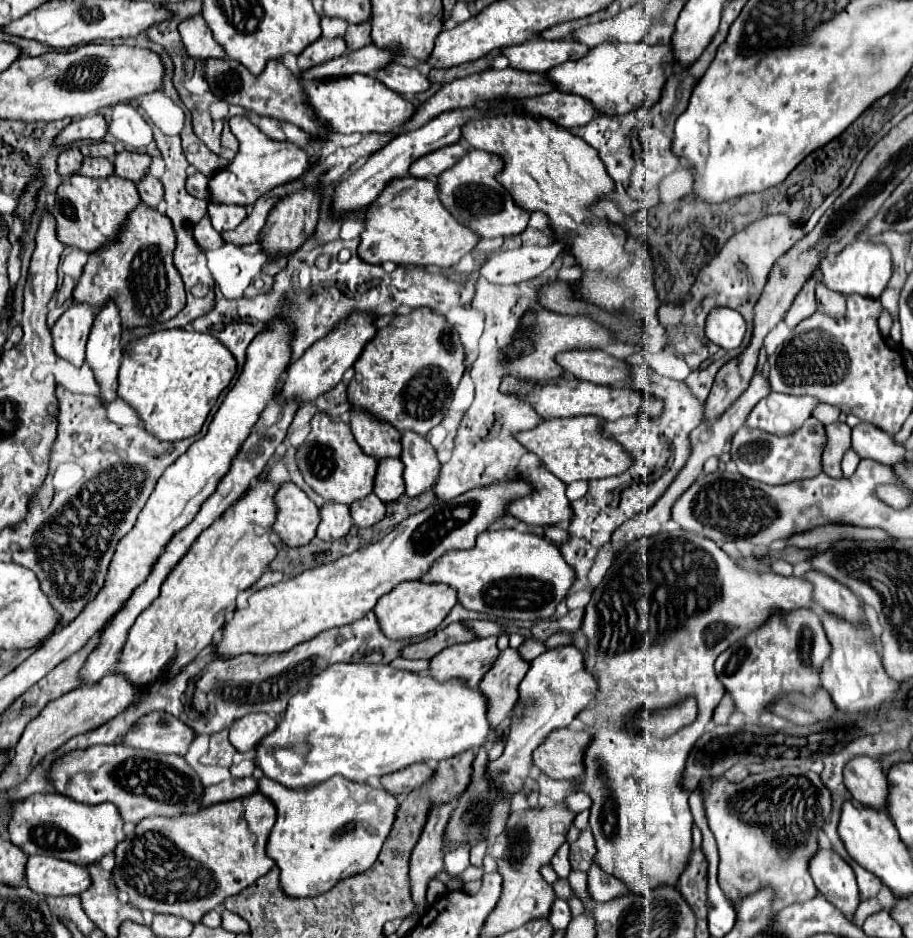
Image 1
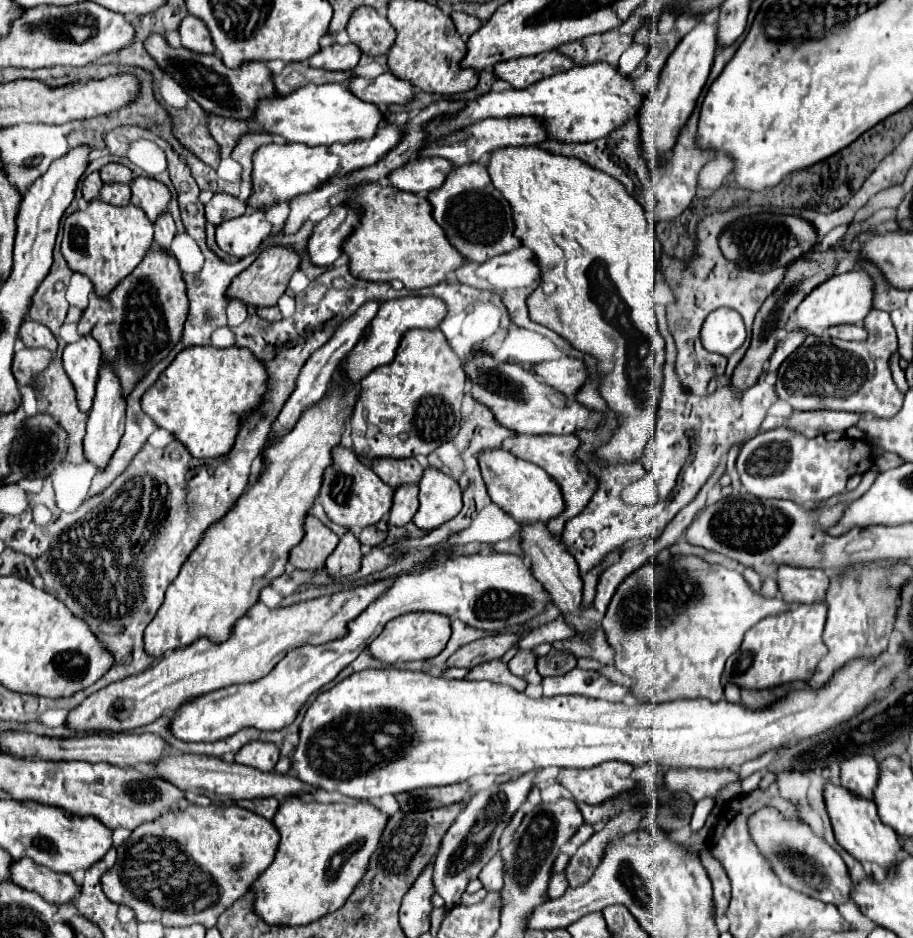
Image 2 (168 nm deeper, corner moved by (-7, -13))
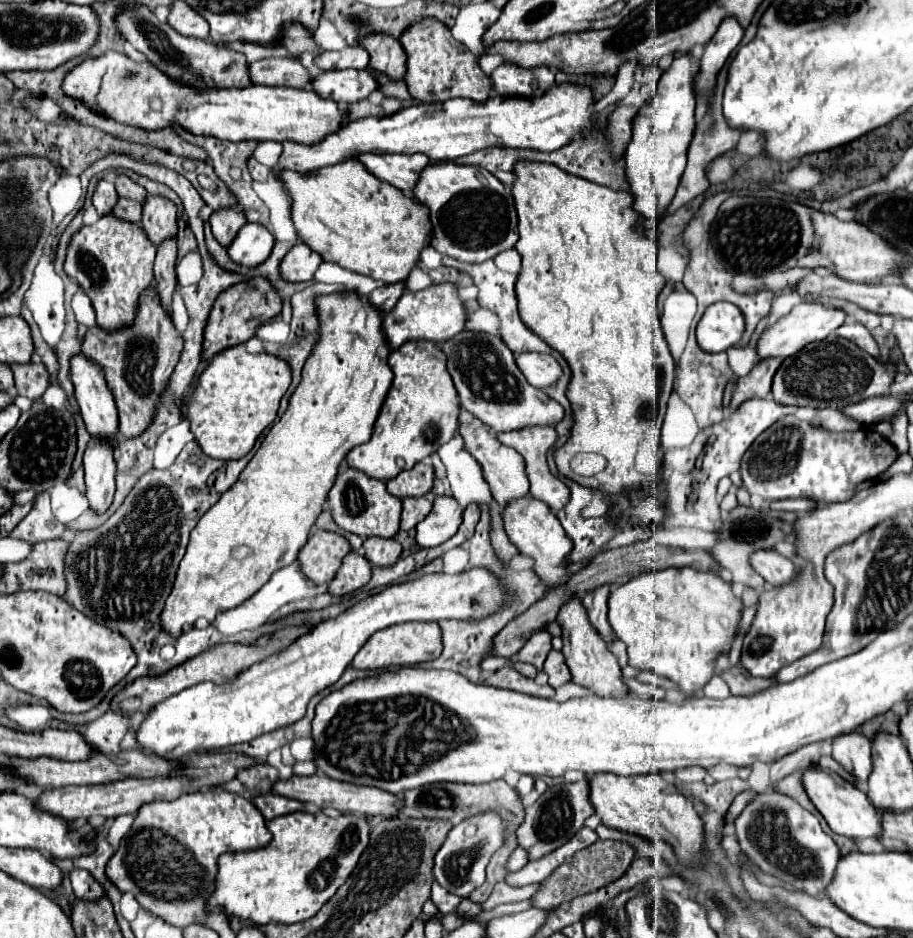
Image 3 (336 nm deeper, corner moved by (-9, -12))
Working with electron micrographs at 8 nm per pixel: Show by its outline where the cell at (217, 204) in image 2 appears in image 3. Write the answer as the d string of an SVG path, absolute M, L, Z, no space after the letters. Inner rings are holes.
M222 209L222 211L212 213L210 225L212 225L214 239L216 239L222 247L228 247L228 245L234 241L234 235L246 225L246 217L242 215L242 211Z

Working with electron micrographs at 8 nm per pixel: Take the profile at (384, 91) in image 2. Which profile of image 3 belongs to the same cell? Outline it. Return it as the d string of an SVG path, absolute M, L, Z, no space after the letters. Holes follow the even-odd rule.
M344 69L344 71L322 71L312 77L312 91L318 91L322 99L334 99L340 107L356 103L360 99L370 97L376 91L378 83L368 69Z

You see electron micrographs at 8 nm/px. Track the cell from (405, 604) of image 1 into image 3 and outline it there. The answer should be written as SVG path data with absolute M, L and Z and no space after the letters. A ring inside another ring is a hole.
M402 623L388 629L382 629L374 633L368 643L356 653L352 661L352 669L362 671L384 671L392 667L414 667L424 661L438 659L442 653L442 639L440 639L440 627L438 623Z

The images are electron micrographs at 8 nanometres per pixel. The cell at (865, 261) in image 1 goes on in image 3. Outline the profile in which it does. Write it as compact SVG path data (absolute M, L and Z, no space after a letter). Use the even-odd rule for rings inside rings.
M798 303L788 315L780 317L774 325L766 327L756 343L756 353L758 359L768 359L768 357L780 357L786 359L794 353L798 353L802 347L806 347L812 341L822 341L826 339L834 329L838 329L846 319L846 313L842 309L830 309L828 305L820 303Z

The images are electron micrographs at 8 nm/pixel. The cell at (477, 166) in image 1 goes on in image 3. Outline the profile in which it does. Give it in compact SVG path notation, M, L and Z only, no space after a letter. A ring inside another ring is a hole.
M434 163L428 165L412 189L414 199L430 211L430 245L452 259L466 263L482 263L496 253L512 249L516 235L516 209L510 189L482 167Z

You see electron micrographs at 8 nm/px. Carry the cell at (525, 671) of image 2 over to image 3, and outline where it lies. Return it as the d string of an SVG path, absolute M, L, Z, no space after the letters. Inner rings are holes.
M546 629L536 631L536 633L526 641L526 645L520 649L518 659L524 661L524 663L532 663L534 667L542 669L542 665L544 665L544 661L546 661L546 655L548 655L550 649L552 649L550 639L552 639L552 635L550 635Z

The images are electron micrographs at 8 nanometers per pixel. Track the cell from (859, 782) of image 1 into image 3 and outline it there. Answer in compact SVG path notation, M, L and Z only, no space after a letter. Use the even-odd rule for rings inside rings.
M852 731L846 735L834 737L832 743L832 757L852 775L858 777L860 783L866 783L866 777L872 771L870 759L870 739L862 733Z

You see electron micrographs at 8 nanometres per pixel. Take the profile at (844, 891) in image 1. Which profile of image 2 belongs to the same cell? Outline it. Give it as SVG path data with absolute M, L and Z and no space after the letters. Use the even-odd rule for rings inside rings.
M762 808L748 820L750 834L760 852L770 860L778 878L794 890L800 890L816 900L830 904L844 904L850 900L852 880L840 854L830 848L822 838L814 836L810 826L802 820L784 820L774 808Z

